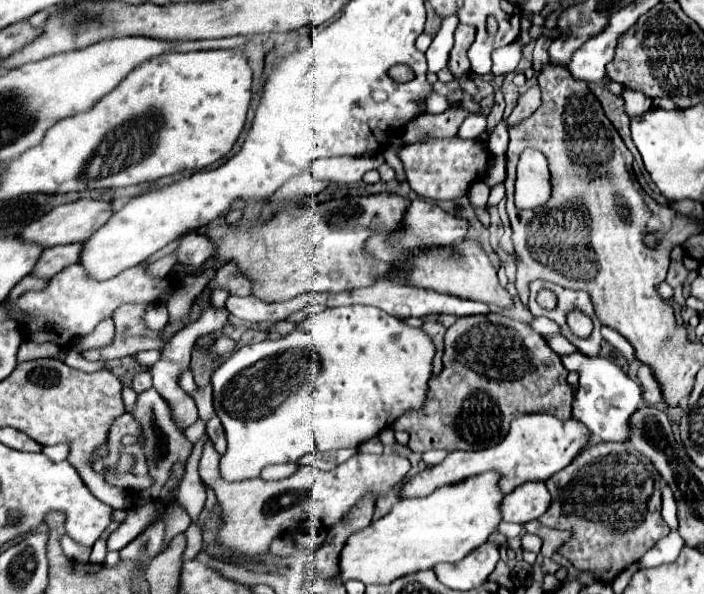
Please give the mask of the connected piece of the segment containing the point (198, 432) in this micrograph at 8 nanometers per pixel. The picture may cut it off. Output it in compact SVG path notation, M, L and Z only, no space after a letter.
M197 421L195 425L191 425L191 427L187 427L187 431L185 431L185 437L191 441L191 443L197 443L199 439L201 439L201 435L205 433L205 421Z

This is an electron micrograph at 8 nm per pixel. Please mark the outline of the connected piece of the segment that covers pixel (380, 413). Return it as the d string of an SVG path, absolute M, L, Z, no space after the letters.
M351 305L351 307L335 307L335 309L325 309L321 313L311 315L303 323L297 325L295 331L289 335L277 339L277 341L261 341L255 345L245 345L237 351L233 351L223 365L213 373L211 383L213 383L213 405L217 411L217 417L221 419L225 431L229 431L229 447L225 455L221 455L219 463L219 475L223 481L243 481L243 479L255 479L259 477L261 469L265 465L273 463L289 463L289 461L301 461L303 455L313 453L313 451L331 451L331 449L349 449L349 447L359 447L361 443L369 441L371 437L379 435L385 427L391 427L393 421L403 415L409 409L417 409L423 405L423 397L427 391L427 381L431 377L431 361L435 355L433 341L421 331L403 325L399 319L387 315L385 311L379 311L377 307L367 307L367 305Z

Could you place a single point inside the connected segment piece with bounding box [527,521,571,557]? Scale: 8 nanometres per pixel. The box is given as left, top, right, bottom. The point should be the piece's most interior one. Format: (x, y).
(552, 539)

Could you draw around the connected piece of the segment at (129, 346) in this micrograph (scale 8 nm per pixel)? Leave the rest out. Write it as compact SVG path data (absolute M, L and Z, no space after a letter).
M143 303L119 307L113 315L115 337L111 345L91 349L89 359L121 359L143 349L161 349L163 341L159 339L159 331L151 331L141 323L143 311Z

